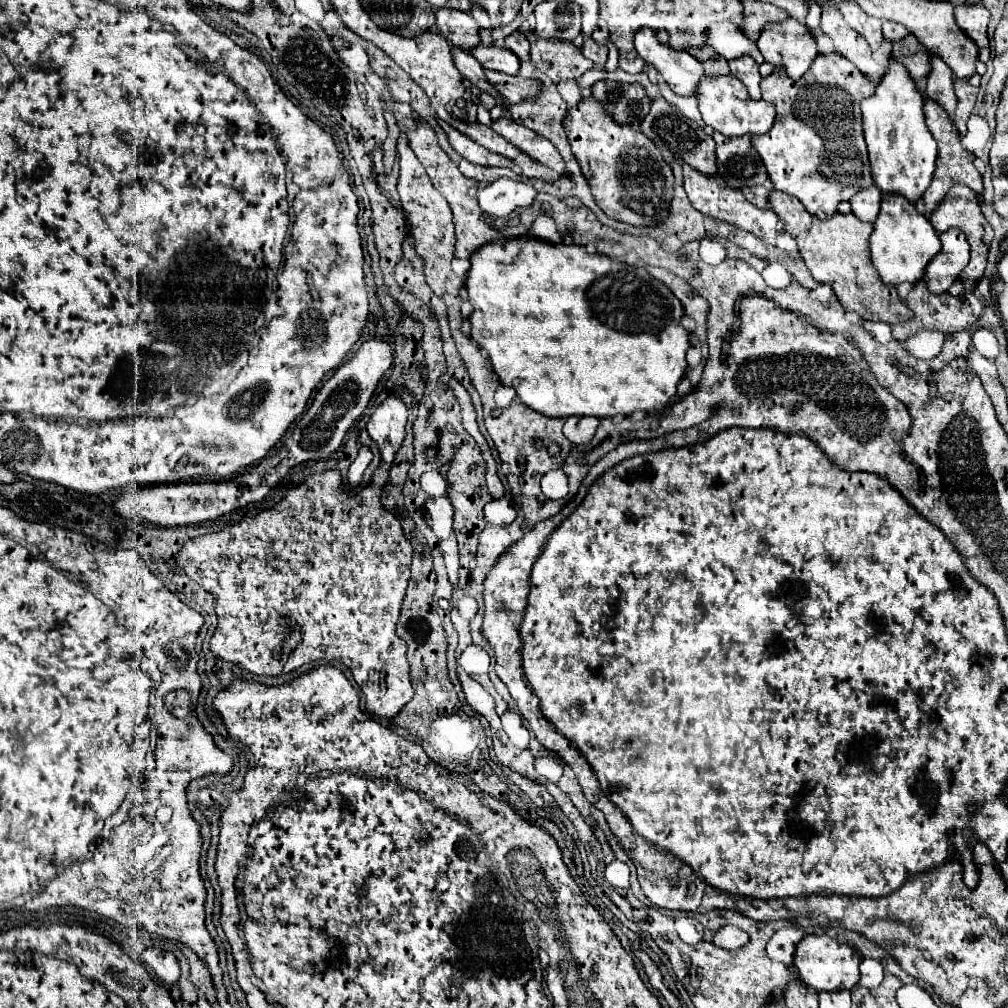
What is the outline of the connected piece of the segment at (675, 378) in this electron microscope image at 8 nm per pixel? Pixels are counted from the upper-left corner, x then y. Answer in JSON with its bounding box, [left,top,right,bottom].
[467,237,691,419]

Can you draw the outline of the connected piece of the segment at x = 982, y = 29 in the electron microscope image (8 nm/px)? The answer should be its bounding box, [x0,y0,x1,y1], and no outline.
[955,3,991,61]

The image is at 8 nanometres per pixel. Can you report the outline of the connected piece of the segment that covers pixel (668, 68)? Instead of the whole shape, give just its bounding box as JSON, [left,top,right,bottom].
[635,28,703,95]

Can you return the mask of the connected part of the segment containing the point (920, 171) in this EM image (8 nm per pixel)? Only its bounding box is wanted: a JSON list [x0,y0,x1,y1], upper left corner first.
[861,59,937,203]

